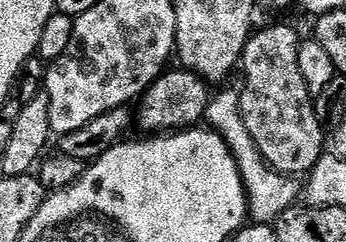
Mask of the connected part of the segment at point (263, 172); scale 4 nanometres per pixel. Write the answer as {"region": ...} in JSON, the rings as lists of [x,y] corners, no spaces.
{"region":[[[222,87],[212,93],[209,109],[205,112],[204,123],[227,142],[231,154],[241,171],[241,181],[245,187],[245,197],[249,199],[249,216],[259,224],[273,224],[299,200],[299,184],[292,176],[276,172],[259,154],[247,126],[241,117],[241,94],[236,87]]]}

